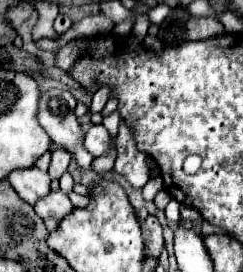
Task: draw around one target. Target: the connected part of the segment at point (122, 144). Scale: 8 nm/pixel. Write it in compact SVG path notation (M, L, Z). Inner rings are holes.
M120 121L116 151L118 151L118 157L114 163L114 171L124 175L134 187L144 187L150 179L150 171L146 167L146 153L138 151L134 129L128 127L126 121Z

